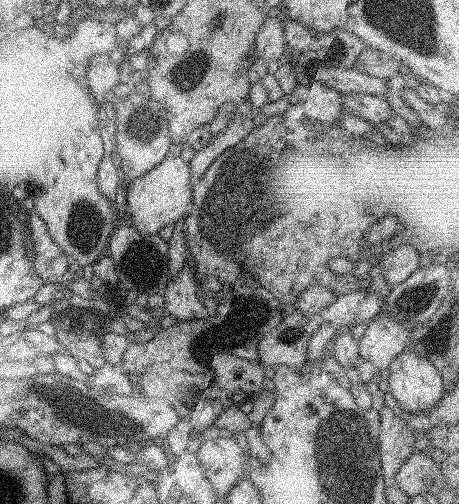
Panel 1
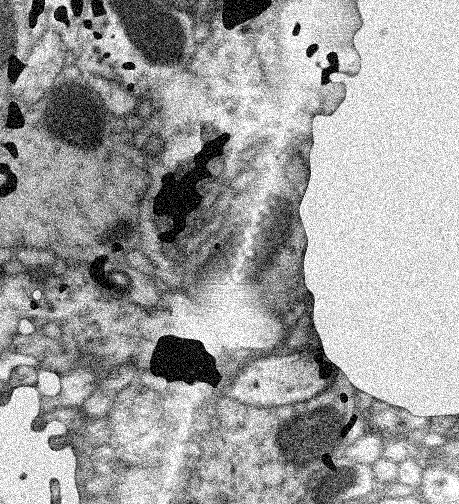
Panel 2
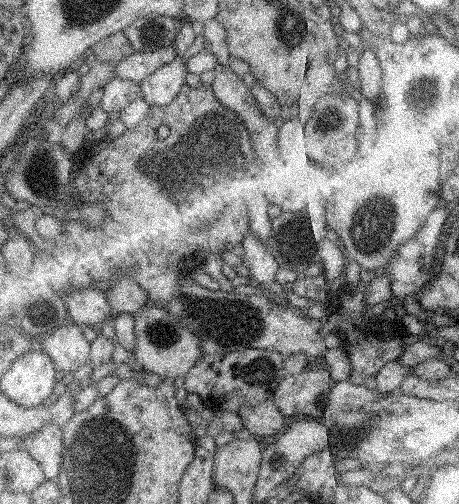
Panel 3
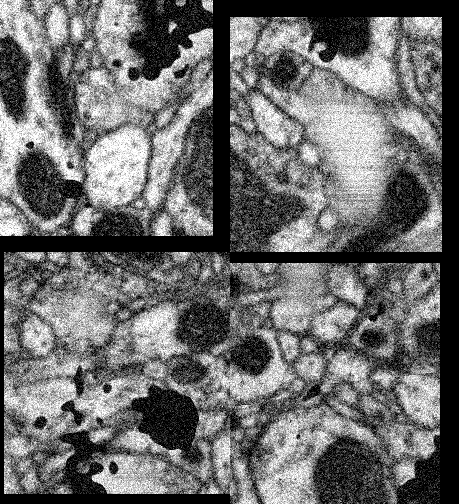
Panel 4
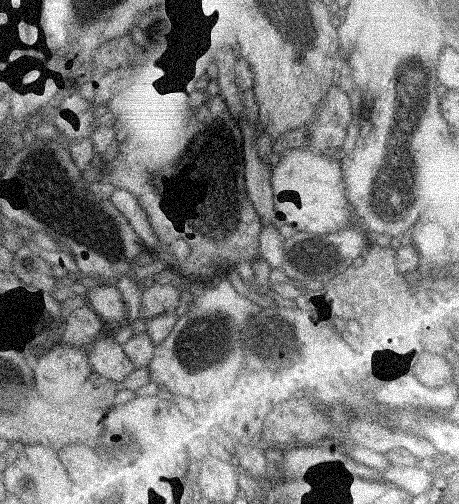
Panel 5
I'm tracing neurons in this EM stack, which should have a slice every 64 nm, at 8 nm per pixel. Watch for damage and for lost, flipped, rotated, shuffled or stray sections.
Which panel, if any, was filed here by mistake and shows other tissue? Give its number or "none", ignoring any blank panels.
2

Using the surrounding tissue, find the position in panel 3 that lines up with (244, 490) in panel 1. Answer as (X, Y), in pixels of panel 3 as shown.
(216, 497)

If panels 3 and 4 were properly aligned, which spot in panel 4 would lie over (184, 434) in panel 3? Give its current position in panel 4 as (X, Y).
(260, 449)

